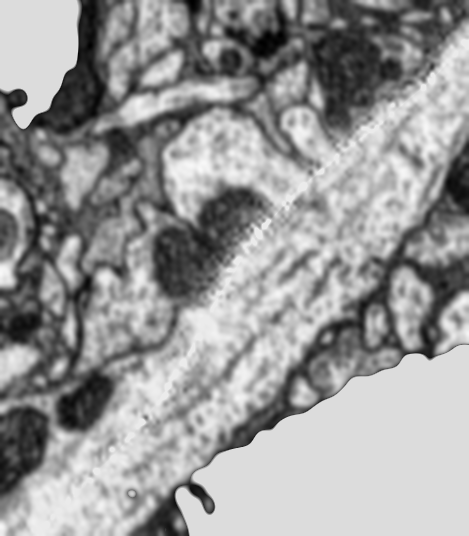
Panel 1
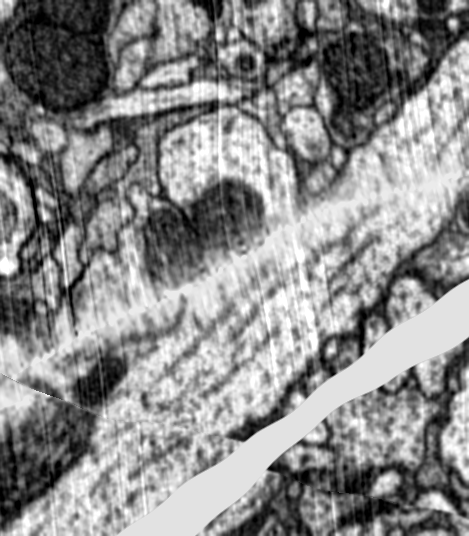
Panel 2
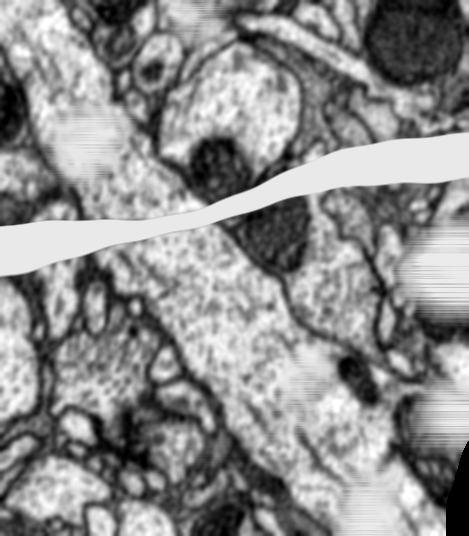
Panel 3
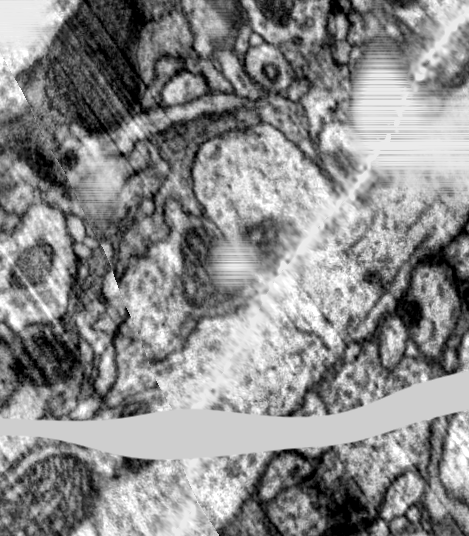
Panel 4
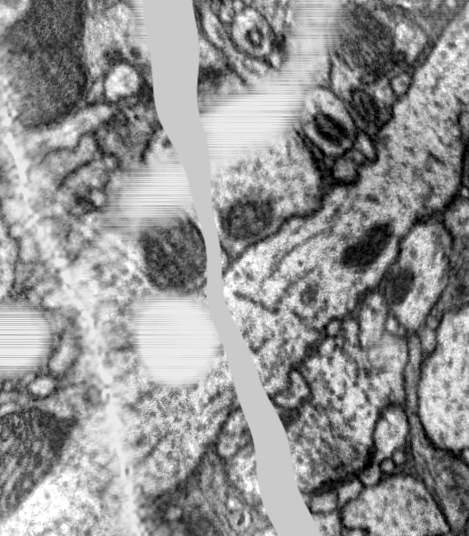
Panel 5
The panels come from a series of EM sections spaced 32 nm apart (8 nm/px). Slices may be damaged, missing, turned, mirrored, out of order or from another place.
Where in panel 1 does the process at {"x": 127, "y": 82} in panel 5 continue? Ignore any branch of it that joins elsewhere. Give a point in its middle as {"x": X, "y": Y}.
{"x": 168, "y": 71}

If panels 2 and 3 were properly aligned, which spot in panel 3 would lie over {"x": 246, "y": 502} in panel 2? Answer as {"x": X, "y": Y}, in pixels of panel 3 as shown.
{"x": 258, "y": 443}

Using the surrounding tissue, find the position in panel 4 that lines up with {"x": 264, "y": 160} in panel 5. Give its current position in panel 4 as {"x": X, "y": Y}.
{"x": 283, "y": 191}

